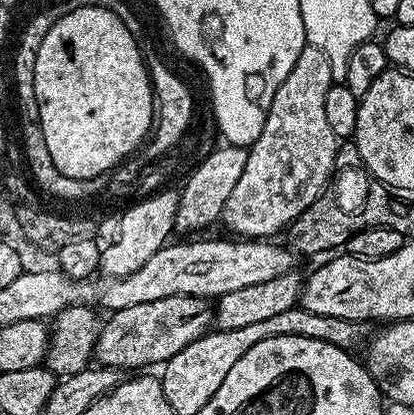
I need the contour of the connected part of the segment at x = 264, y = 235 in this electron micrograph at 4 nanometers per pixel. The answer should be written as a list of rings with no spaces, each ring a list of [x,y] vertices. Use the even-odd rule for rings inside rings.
[[[308,45],[297,56],[297,64],[293,64],[293,72],[285,76],[281,88],[273,96],[273,104],[267,113],[265,128],[261,128],[261,136],[247,150],[245,172],[241,172],[241,180],[237,180],[229,200],[225,200],[225,208],[221,219],[222,225],[232,230],[232,235],[242,236],[247,240],[267,240],[280,230],[286,231],[313,200],[317,200],[323,192],[335,170],[335,153],[341,142],[333,129],[329,128],[325,117],[325,94],[329,92],[333,81],[330,62],[320,48]]]

